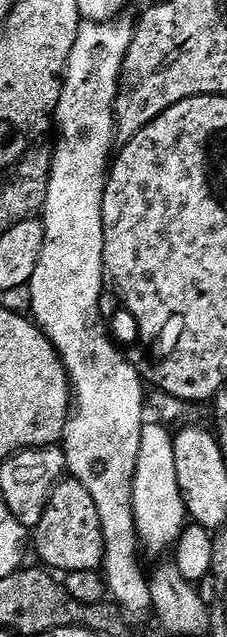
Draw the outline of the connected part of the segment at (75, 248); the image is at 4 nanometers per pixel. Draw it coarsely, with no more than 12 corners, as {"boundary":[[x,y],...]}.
{"boundary":[[83,22],[52,120],[29,314],[100,574],[151,610],[132,481],[142,379],[106,336],[102,206],[133,22]]}

